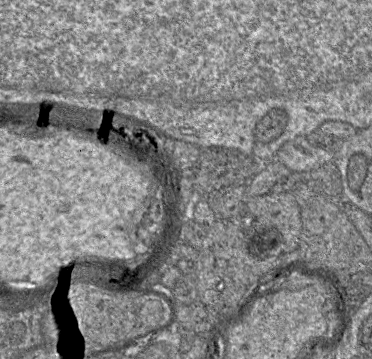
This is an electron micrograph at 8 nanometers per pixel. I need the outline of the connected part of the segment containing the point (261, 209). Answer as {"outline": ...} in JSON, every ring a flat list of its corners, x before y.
{"outline":[[292,192,267,193,261,196,247,197,243,204,242,228,248,236,250,245,257,241,258,235,268,228,279,231,279,243,266,255,277,256,298,249,301,231,301,207]]}

